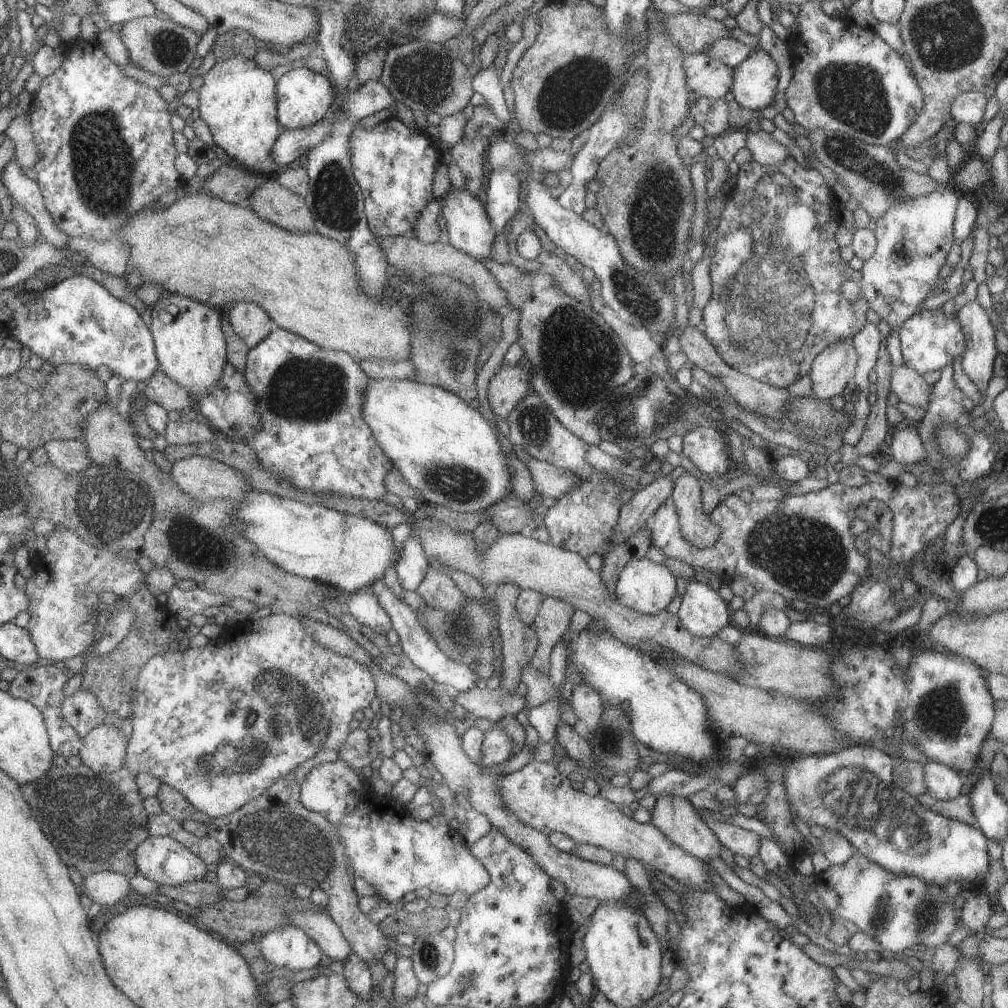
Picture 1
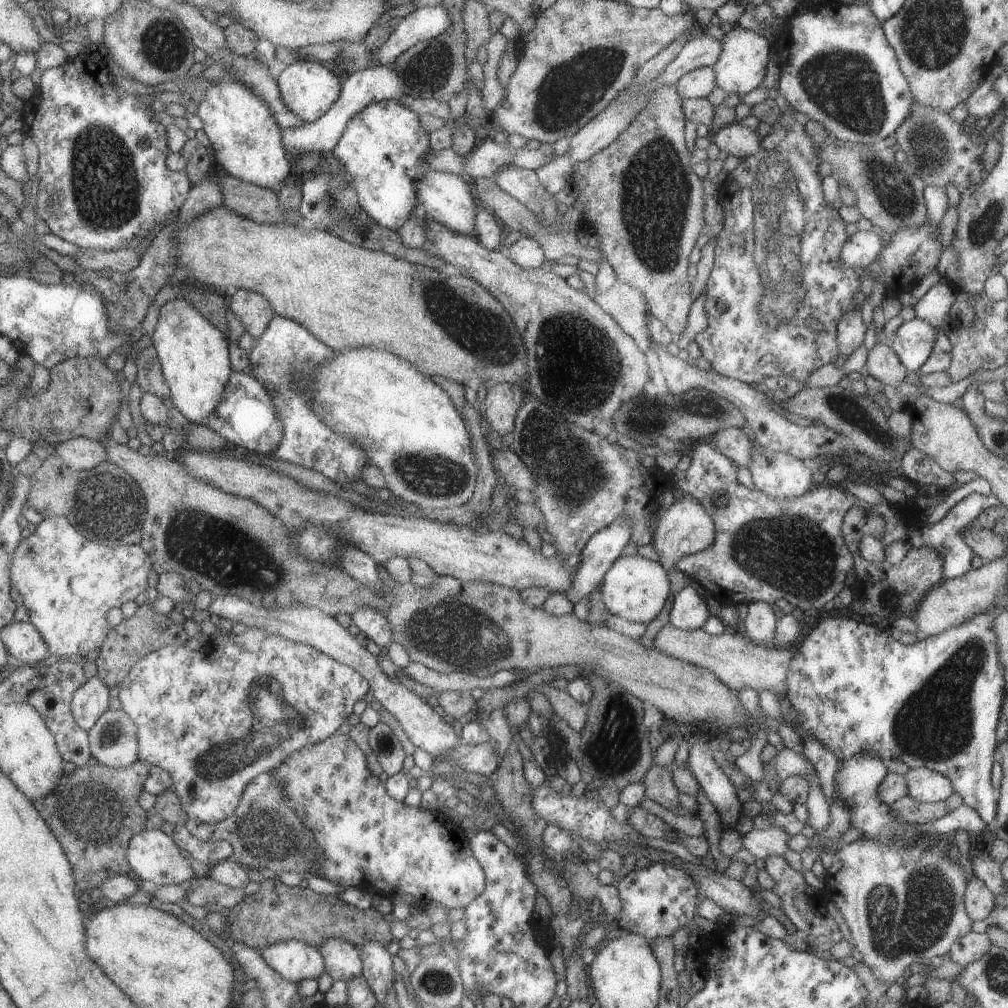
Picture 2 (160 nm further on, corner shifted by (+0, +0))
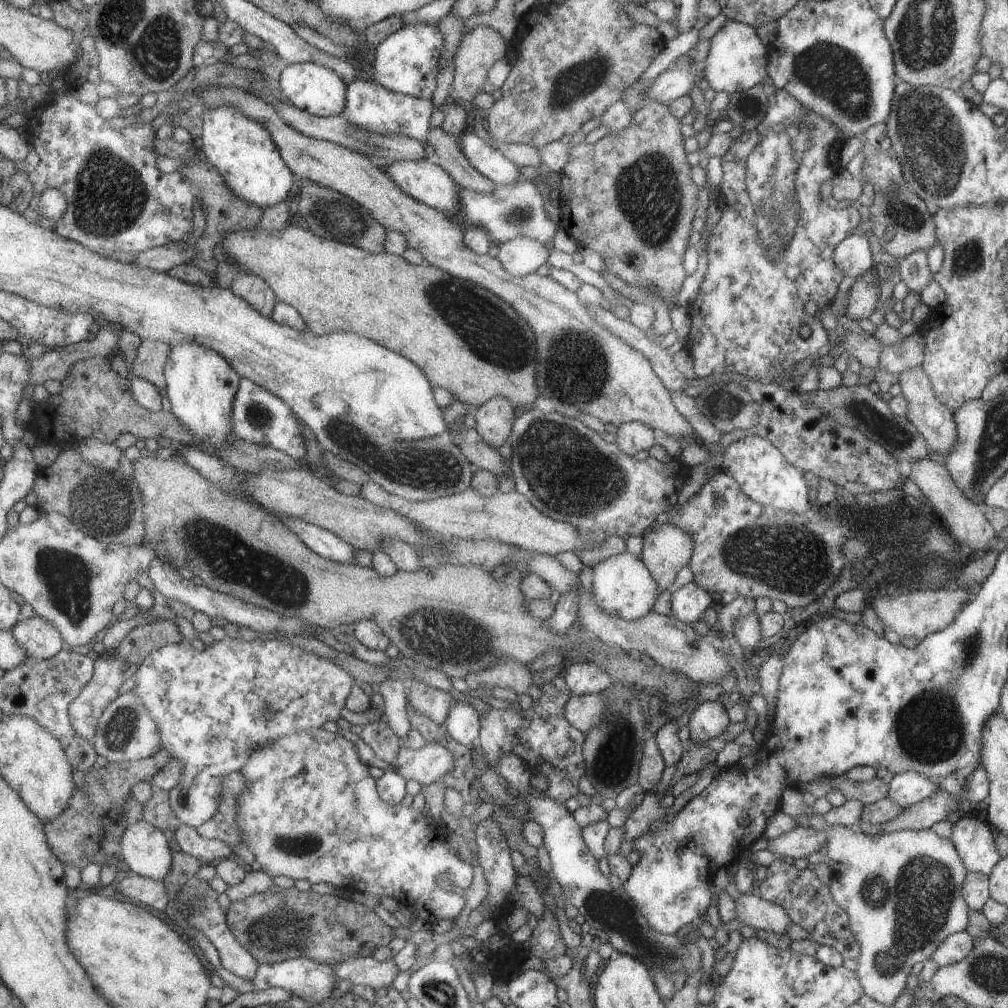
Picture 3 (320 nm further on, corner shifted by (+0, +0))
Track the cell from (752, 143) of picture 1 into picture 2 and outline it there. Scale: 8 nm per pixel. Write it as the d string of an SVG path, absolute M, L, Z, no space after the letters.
M738 122L729 123L722 129L717 129L713 136L713 144L727 156L736 156L742 159L752 155L760 143L754 130L742 127Z

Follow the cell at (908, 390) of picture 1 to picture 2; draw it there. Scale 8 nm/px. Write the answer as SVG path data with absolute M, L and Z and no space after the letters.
M875 343L867 351L864 366L868 374L884 386L896 386L907 373L893 349L883 343Z

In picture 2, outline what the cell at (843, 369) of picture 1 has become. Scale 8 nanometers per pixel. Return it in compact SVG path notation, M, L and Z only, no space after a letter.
M858 309L841 313L836 322L836 341L843 358L862 344L865 325Z

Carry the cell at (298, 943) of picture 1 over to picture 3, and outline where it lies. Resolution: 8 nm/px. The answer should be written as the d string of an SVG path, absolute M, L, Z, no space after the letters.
M297 957L273 963L272 965L264 965L258 963L255 974L250 980L255 990L265 990L266 988L278 987L291 992L292 995L298 996L304 1002L321 1003L329 1000L331 992L338 987L339 980L333 972L333 967L327 963L320 963L305 957Z

